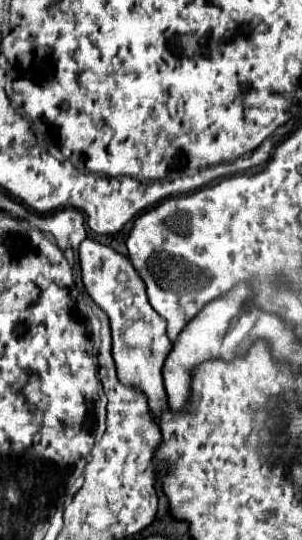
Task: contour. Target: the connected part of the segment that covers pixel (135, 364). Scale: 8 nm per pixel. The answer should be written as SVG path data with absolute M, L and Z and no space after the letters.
M86 239L80 245L80 267L88 295L110 319L112 357L120 383L144 391L152 419L154 423L160 423L160 415L168 411L168 399L162 383L162 365L166 353L172 349L172 343L166 337L166 321L162 321L162 317L158 317L158 313L154 313L152 305L148 303L146 285L138 277L128 257L92 239Z

